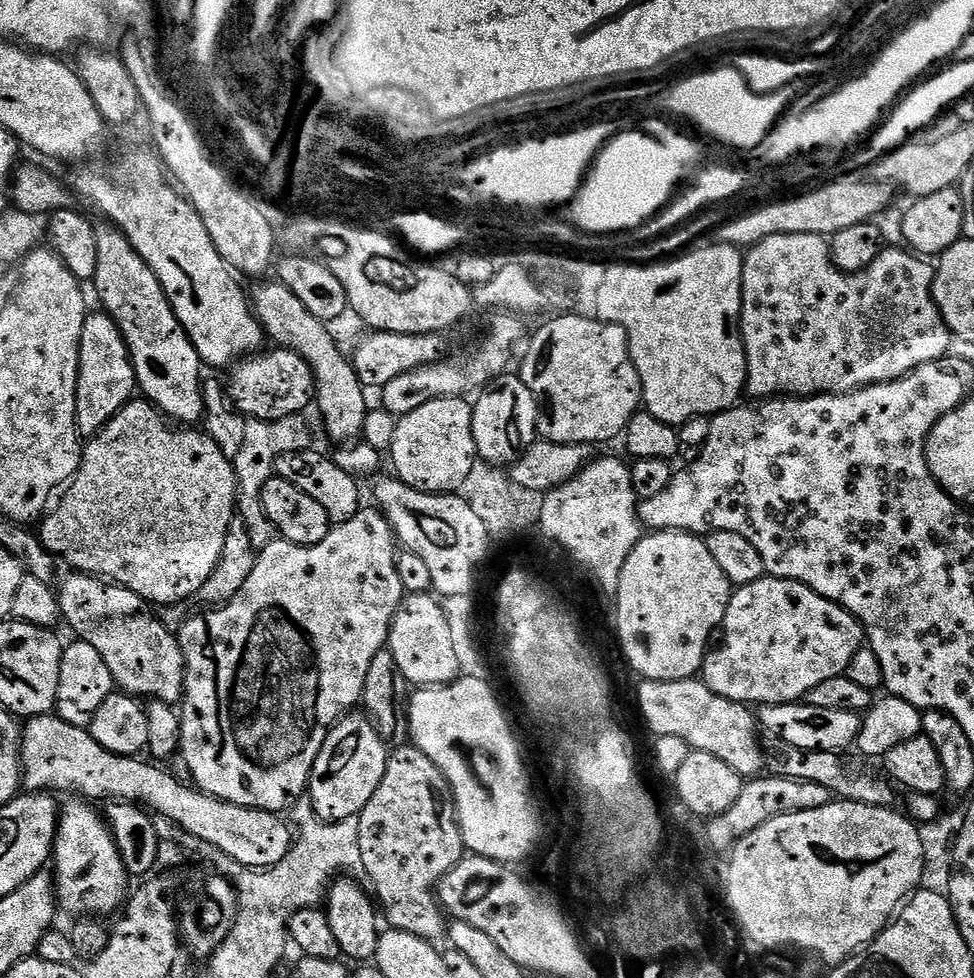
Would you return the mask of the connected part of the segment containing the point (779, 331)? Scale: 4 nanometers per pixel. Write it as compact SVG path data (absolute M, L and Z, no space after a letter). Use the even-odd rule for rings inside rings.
M778 234L752 245L747 249L742 274L742 302L740 303L740 336L744 340L744 353L748 363L747 395L757 396L763 402L769 398L785 396L827 396L837 392L853 392L871 384L890 382L905 376L910 370L922 366L926 362L941 360L948 355L952 332L946 326L942 314L932 297L934 268L925 257L903 247L885 247L870 266L857 272L843 272L832 261L832 250L829 241L818 234Z

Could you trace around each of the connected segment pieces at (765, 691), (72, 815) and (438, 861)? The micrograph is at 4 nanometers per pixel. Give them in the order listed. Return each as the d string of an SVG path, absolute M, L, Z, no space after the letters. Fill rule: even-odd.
M765 578L758 582L741 584L735 591L733 591L732 601L728 603L728 609L724 615L722 633L723 632L724 641L721 642L720 648L713 647L704 658L702 679L706 686L710 686L710 690L714 690L714 694L718 694L722 698L730 698L734 702L747 704L749 706L763 706L765 704L795 704L803 701L805 697L807 697L808 692L814 690L814 686L818 686L822 682L827 682L829 678L843 676L846 666L850 666L850 658L854 658L854 654L858 654L858 650L865 647L866 644L864 628L850 613L848 613L848 611L845 610L845 608L838 606L834 602L830 602L826 598L822 598L822 594L810 590L805 584L799 584L793 580L778 580L775 578Z
M80 798L73 801L65 808L63 805L59 813L56 843L52 845L52 860L56 864L54 895L63 911L65 908L68 912L80 912L76 914L90 914L92 910L115 913L125 903L129 891L128 871L118 854L105 817L101 813L99 816L91 803Z
M396 746L388 753L388 761L386 762L386 774L382 774L382 782L378 786L378 790L374 790L374 798L370 798L370 802L366 802L366 806L359 814L360 825L358 826L358 846L362 850L362 866L364 867L363 875L368 876L368 880L372 883L371 891L374 893L375 899L378 901L379 907L382 909L382 916L388 919L387 927L397 932L406 932L414 934L423 940L433 942L439 941L439 936L443 937L446 932L446 913L440 907L437 896L437 888L440 879L450 870L454 870L454 866L459 860L464 859L466 849L464 847L464 839L460 833L460 823L456 820L456 803L452 800L452 791L448 788L448 779L438 770L438 766L434 766L434 762L430 762L430 758L426 758L426 754L422 754L422 750L415 746Z

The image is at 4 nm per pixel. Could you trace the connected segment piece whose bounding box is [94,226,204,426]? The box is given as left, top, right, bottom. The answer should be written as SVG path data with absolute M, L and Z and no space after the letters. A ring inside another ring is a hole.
M115 226L96 228L97 270L94 285L100 291L99 307L120 327L132 355L136 383L143 399L155 404L165 417L184 426L196 426L204 415L202 361L158 282L154 270L130 246Z

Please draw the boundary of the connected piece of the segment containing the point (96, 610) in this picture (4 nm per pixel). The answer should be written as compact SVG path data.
M75 570L65 571L65 576L61 575L58 580L58 587L56 588L56 596L60 599L60 615L63 623L69 624L72 627L72 636L75 639L86 642L90 646L94 646L94 650L98 650L98 654L102 654L102 662L106 662L106 666L110 669L112 675L113 685L121 693L135 696L137 698L147 698L148 700L161 700L167 704L176 706L181 703L184 694L184 651L180 649L179 639L159 620L158 617L152 616L153 609L150 607L148 601L143 600L138 594L134 594L134 590L126 590L126 586L121 584L114 584L111 580L106 580L98 576L91 576L89 572L77 572Z

